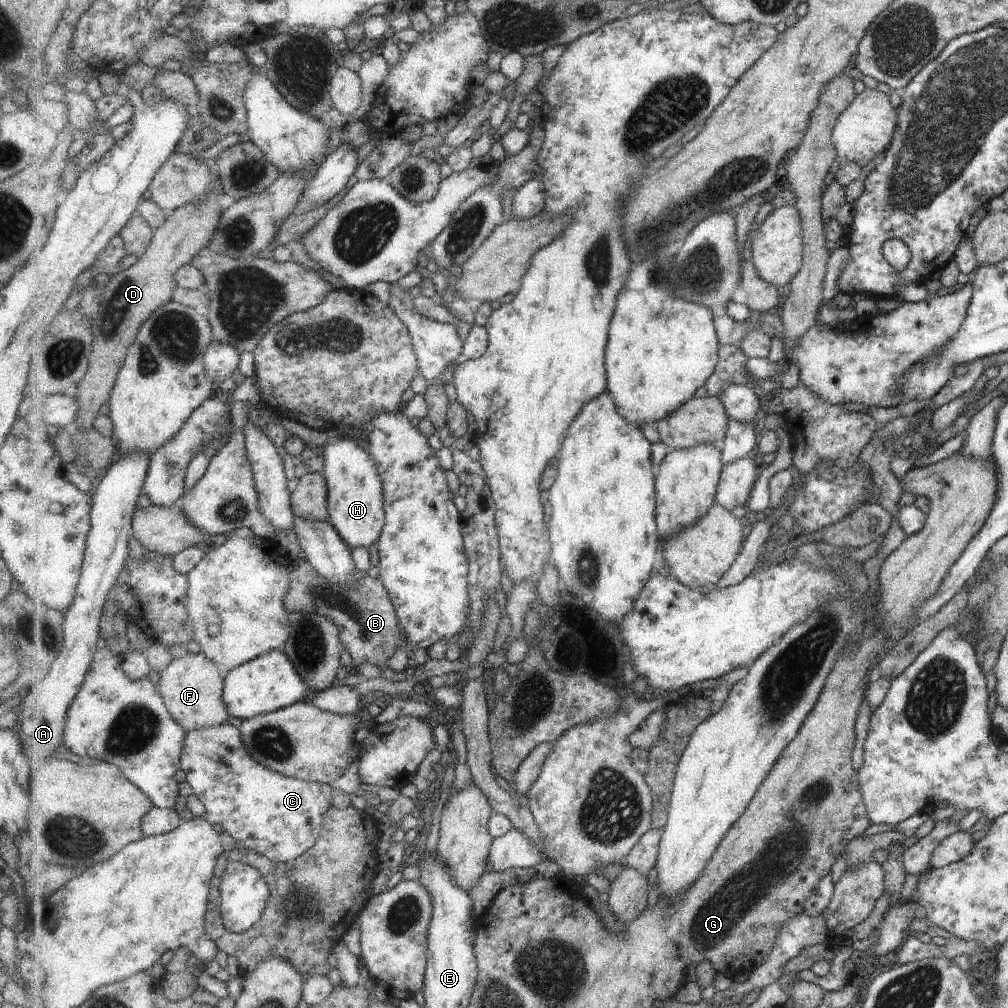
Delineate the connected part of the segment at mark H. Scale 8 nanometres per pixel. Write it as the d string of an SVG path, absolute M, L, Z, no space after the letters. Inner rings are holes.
M339 437L323 446L323 476L328 484L330 522L349 550L369 548L379 540L386 525L385 492L374 456L355 438Z

